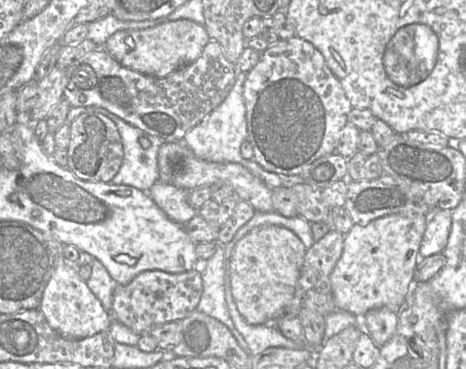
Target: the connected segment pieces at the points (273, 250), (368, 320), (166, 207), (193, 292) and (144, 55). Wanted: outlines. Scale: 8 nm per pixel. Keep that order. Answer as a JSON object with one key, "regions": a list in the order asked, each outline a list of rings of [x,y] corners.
{"regions":[[[[259,226],[241,238],[232,253],[230,286],[237,310],[251,325],[275,322],[291,302],[300,276],[306,247],[289,229]]],[[[387,307],[373,308],[361,318],[366,333],[378,345],[384,345],[395,334],[397,315]]],[[[157,181],[147,193],[168,218],[183,225],[197,214],[188,202],[189,191]]],[[[194,269],[183,273],[144,271],[128,284],[115,288],[111,309],[113,320],[117,320],[136,334],[149,334],[155,326],[179,321],[190,315],[196,310],[202,292],[201,274]]],[[[179,19],[143,30],[117,31],[101,49],[128,69],[147,76],[164,78],[178,68],[194,62],[209,41],[210,37],[203,25],[188,19]]]]}

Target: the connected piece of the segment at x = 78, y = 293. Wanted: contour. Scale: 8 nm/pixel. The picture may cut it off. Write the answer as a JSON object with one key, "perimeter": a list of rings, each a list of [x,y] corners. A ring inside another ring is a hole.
{"perimeter":[[[64,260],[58,262],[47,283],[39,310],[50,327],[60,336],[67,339],[83,339],[98,334],[110,327],[112,317],[101,302],[88,288],[86,281],[79,276],[79,265]]]}

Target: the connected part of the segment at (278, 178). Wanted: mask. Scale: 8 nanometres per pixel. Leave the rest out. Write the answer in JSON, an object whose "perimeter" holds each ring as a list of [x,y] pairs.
{"perimeter":[[[235,67],[235,74],[235,84],[224,101],[201,122],[191,128],[185,134],[183,141],[200,159],[217,163],[239,163],[248,169],[254,176],[258,177],[269,188],[283,186],[283,177],[287,177],[286,175],[269,172],[253,159],[247,160],[241,155],[241,144],[248,138],[246,107],[243,97],[243,88],[247,73],[239,71],[239,69]]]}

